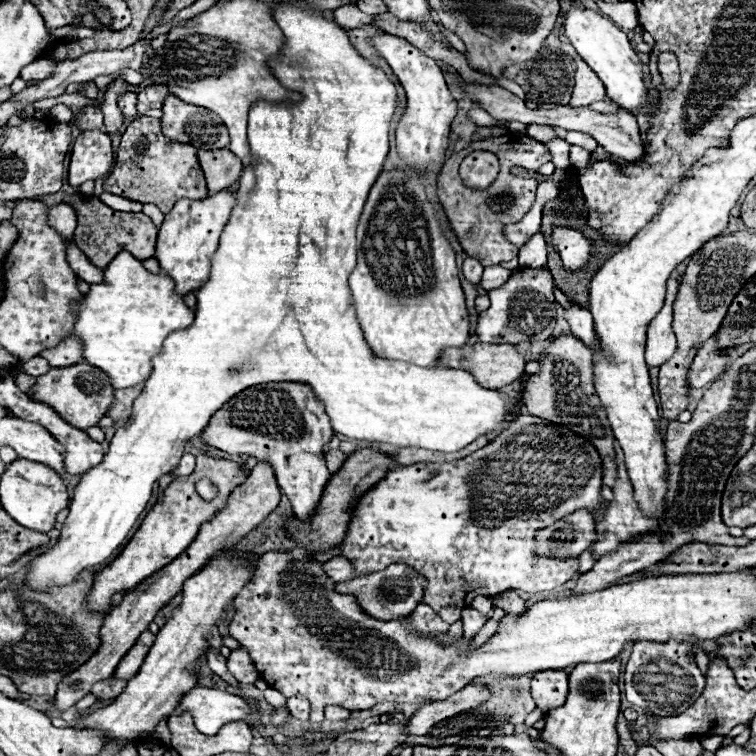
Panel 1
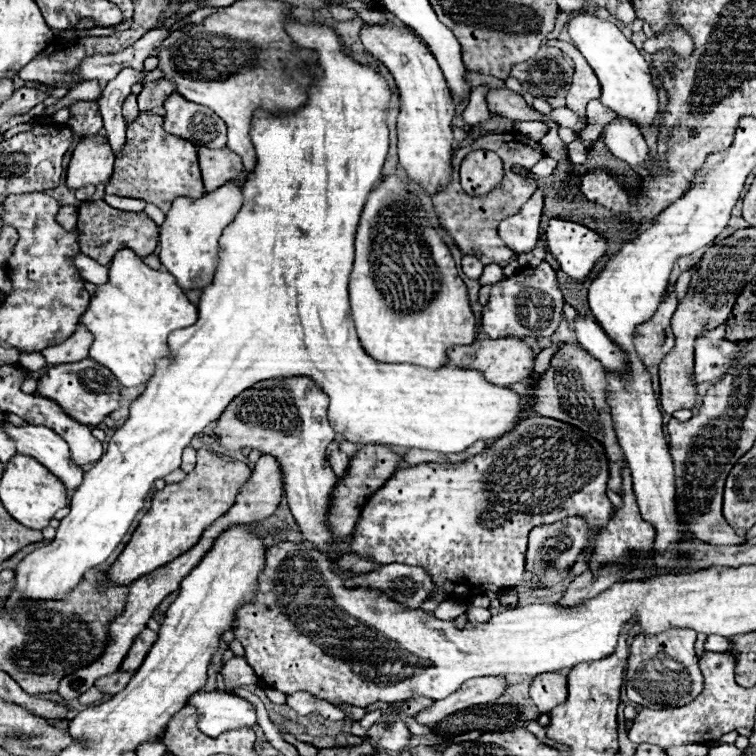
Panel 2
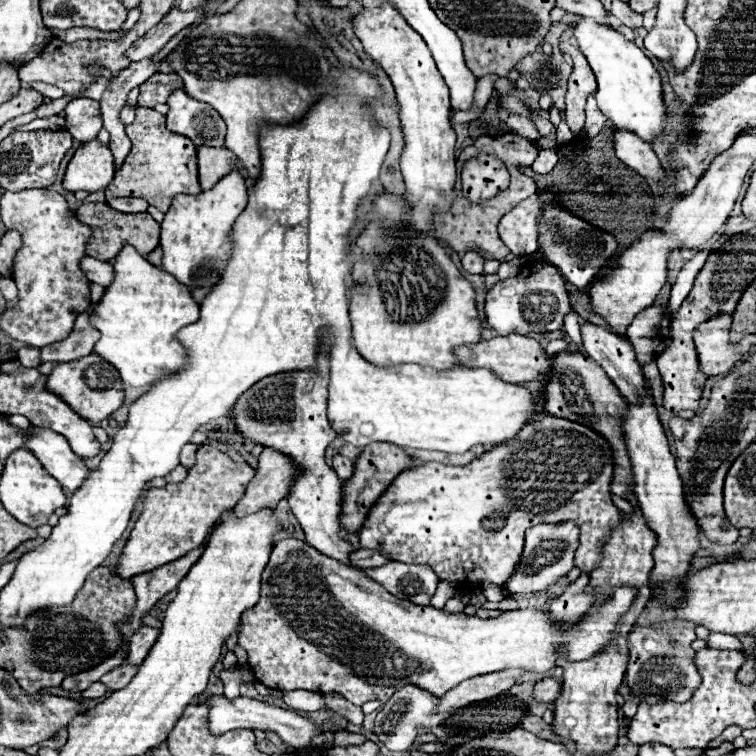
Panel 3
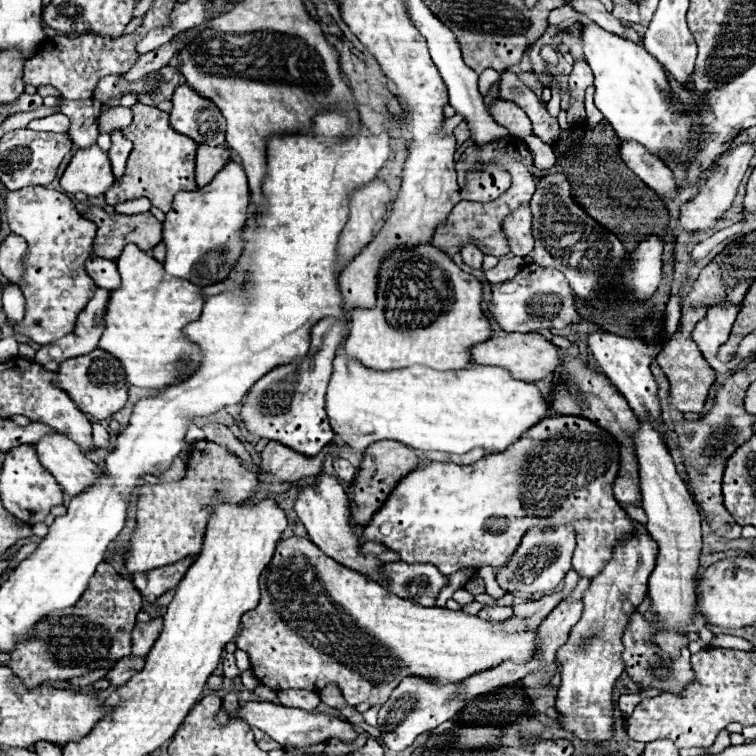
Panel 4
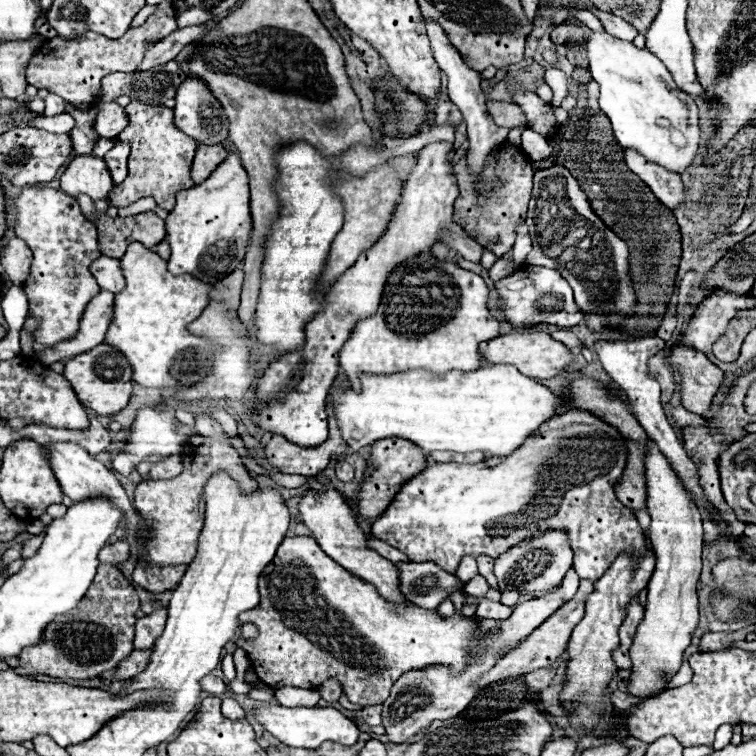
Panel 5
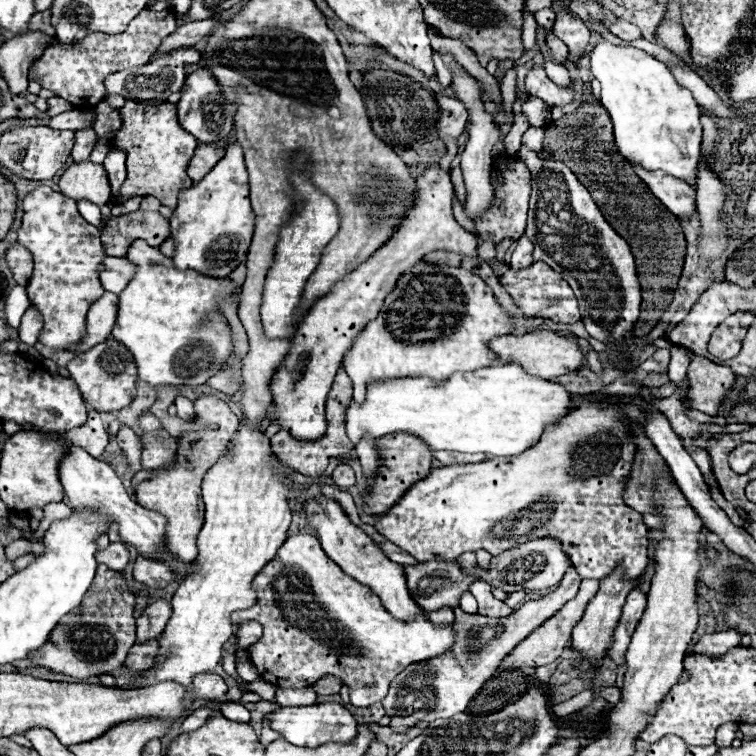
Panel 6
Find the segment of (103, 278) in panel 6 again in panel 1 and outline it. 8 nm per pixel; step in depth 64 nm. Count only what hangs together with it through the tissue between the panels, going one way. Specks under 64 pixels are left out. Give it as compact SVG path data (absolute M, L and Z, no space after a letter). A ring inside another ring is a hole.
M68 244L68 248L66 248L66 260L68 260L70 268L76 272L78 278L82 278L82 280L86 280L90 284L102 282L102 270L100 268L94 268L86 260L86 256L74 244Z

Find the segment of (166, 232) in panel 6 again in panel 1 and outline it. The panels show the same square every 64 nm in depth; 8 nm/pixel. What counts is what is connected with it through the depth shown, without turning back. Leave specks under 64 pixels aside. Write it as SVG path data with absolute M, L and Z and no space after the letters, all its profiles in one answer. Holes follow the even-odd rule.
M70 194L64 196L62 200L64 204L70 204L78 216L78 226L76 232L72 236L74 244L88 256L88 260L98 266L98 268L106 268L110 264L110 260L120 254L122 250L130 252L132 256L136 256L138 260L148 260L154 256L154 244L156 244L156 234L158 228L152 224L152 220L148 216L144 216L142 212L138 214L130 214L130 212L116 212L112 208L108 208L106 204L102 204L98 198L94 196L78 196L78 194Z

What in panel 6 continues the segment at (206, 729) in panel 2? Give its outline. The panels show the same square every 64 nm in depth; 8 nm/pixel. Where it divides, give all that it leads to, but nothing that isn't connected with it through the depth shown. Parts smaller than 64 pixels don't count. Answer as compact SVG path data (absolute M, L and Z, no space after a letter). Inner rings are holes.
M314 704L314 706L294 706L294 708L276 708L268 716L270 728L276 730L284 740L298 746L318 748L324 742L352 742L356 736L354 716L340 704Z

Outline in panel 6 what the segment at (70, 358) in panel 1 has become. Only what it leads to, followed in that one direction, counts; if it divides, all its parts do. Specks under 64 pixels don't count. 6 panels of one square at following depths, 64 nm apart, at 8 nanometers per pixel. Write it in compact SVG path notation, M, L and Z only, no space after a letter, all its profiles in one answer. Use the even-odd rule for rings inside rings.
M104 292L88 310L86 336L80 340L78 346L64 348L62 352L74 352L74 354L86 352L96 344L108 340L116 322L116 314L118 314L118 296L112 296L112 292Z

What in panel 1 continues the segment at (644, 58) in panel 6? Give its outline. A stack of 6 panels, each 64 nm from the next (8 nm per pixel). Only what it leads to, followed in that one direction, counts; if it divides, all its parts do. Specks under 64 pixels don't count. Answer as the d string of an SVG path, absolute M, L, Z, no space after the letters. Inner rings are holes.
M570 6L564 18L564 36L568 42L576 48L578 56L598 74L598 78L606 86L606 98L616 102L620 108L628 112L636 112L648 106L648 90L642 80L642 64L632 48L626 34L608 18L602 14L582 8L582 6Z

